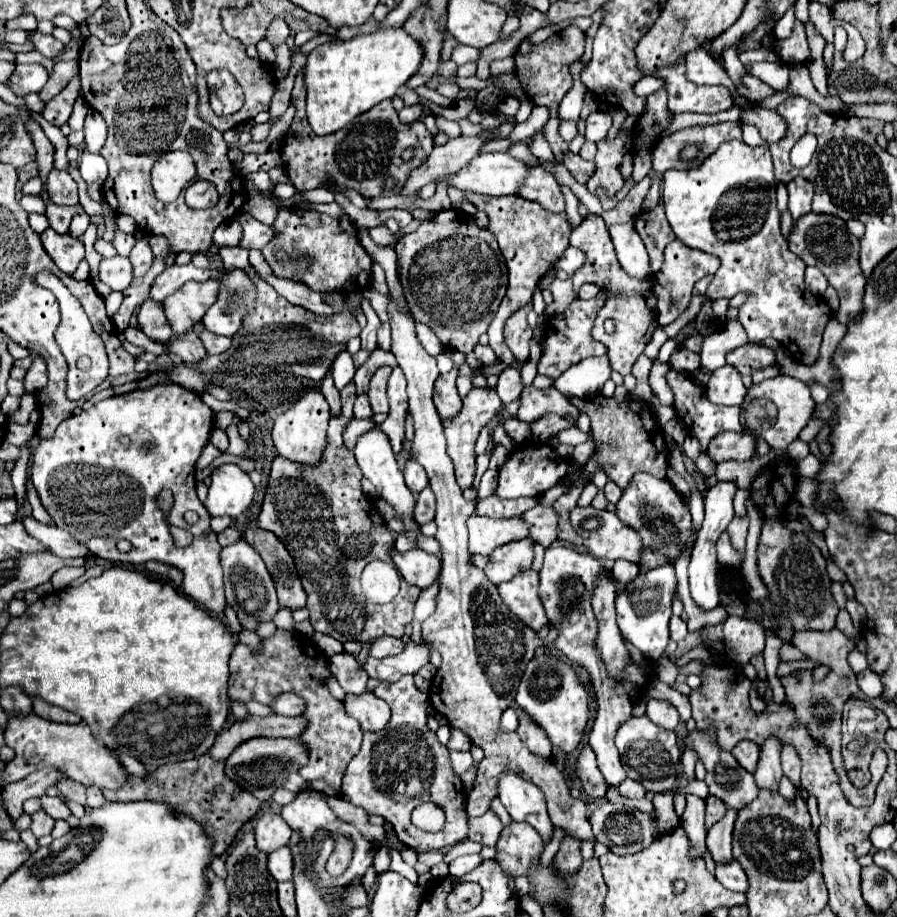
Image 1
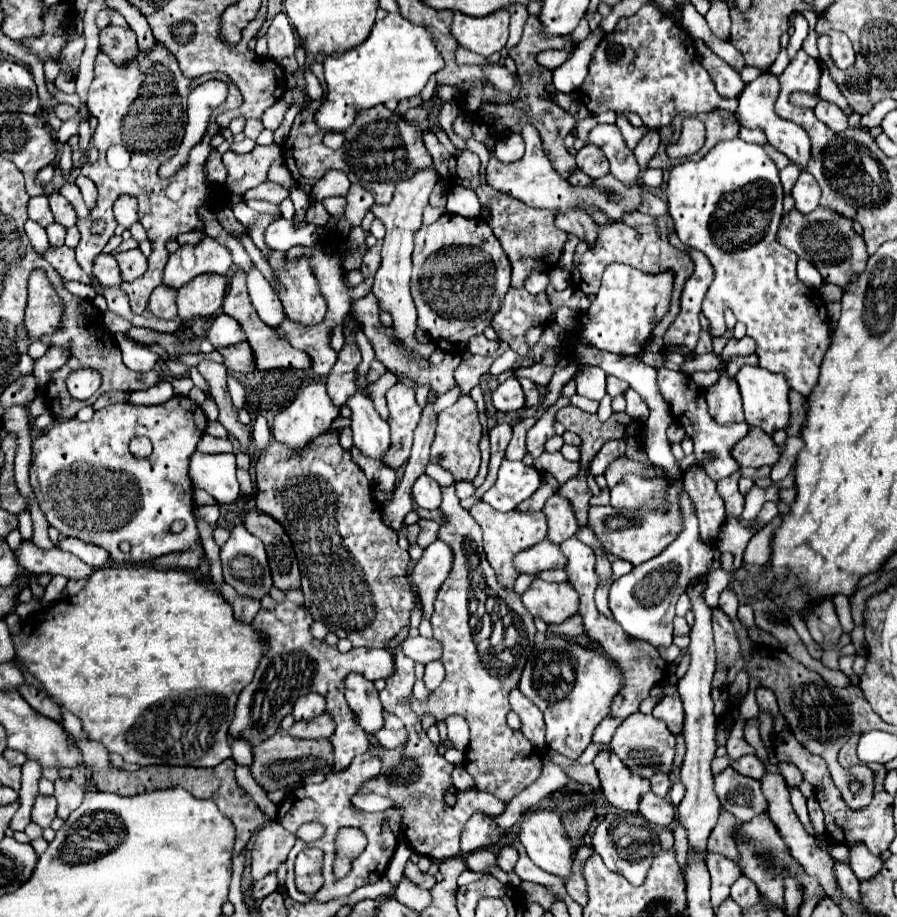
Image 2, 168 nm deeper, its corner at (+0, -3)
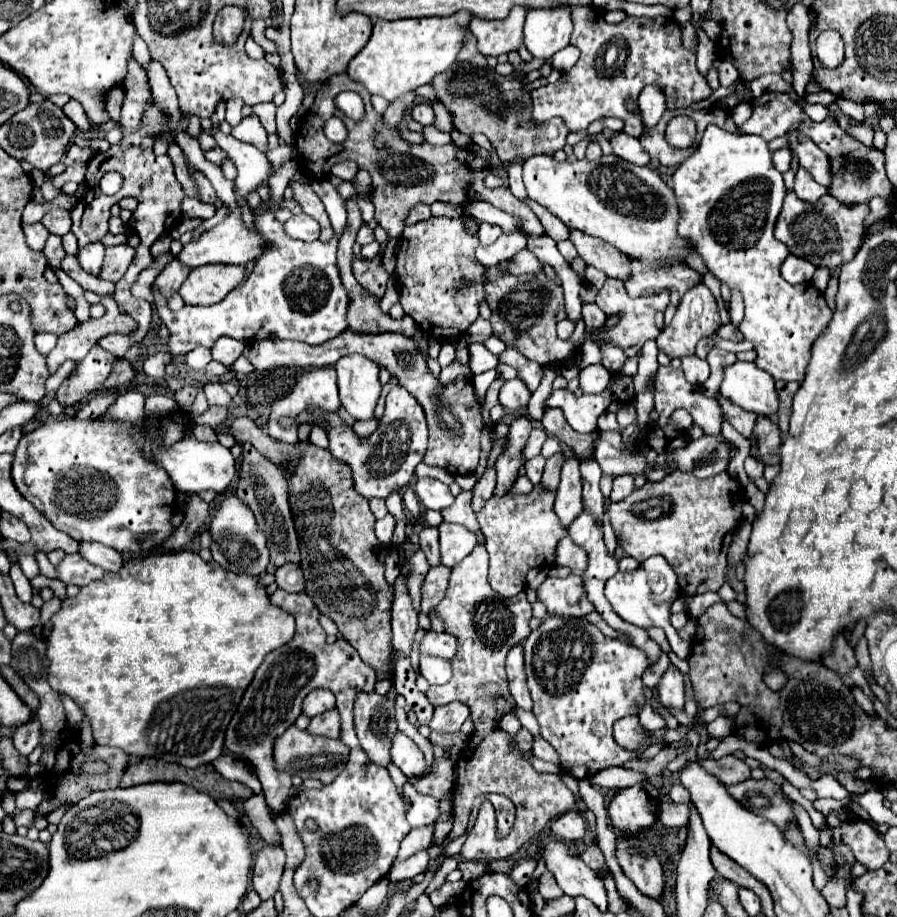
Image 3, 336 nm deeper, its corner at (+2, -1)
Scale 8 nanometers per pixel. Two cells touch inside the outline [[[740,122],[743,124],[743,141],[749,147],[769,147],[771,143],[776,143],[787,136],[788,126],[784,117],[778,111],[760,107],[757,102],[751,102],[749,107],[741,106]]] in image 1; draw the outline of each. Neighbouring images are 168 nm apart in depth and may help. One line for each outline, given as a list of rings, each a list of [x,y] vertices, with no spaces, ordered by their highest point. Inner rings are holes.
[[[753,101],[749,107],[743,105],[741,109],[741,124],[757,127],[760,136],[767,143],[776,143],[787,136],[787,122],[778,111],[760,107],[757,102]]]
[[[743,125],[743,141],[749,147],[769,147],[769,143],[760,136],[758,128],[750,125]]]

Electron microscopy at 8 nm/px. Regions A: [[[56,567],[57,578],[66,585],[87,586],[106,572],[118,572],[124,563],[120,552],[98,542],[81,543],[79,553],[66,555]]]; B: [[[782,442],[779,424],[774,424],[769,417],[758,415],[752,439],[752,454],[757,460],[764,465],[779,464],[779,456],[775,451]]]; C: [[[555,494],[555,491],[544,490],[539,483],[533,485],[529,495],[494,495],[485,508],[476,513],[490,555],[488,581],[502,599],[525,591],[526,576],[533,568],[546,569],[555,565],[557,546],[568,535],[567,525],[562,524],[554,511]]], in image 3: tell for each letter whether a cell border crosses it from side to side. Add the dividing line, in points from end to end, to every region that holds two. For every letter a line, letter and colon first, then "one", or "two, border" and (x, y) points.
A: two, border (78, 553), (92, 563), (106, 571)
B: one
C: one

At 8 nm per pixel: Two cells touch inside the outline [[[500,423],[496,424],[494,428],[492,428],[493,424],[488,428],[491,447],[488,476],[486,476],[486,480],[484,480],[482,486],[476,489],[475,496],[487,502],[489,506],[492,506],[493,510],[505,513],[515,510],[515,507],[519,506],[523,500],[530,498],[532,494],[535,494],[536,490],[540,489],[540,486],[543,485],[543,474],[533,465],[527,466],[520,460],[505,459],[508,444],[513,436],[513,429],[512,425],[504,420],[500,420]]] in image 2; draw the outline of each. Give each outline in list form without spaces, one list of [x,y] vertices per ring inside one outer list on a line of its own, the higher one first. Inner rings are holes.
[[[500,420],[500,423],[501,424],[496,424],[494,428],[492,428],[493,424],[488,428],[490,434],[489,443],[491,447],[488,476],[486,476],[486,480],[484,480],[482,486],[476,489],[476,497],[482,497],[484,493],[495,484],[501,463],[503,462],[503,459],[505,459],[508,444],[513,436],[512,425],[504,420]]]
[[[503,459],[495,484],[480,498],[482,501],[487,502],[489,506],[492,506],[493,510],[498,510],[503,513],[510,512],[515,510],[515,507],[519,506],[523,500],[535,494],[541,485],[543,485],[543,474],[537,470],[537,467],[533,465],[527,466],[520,460]]]

